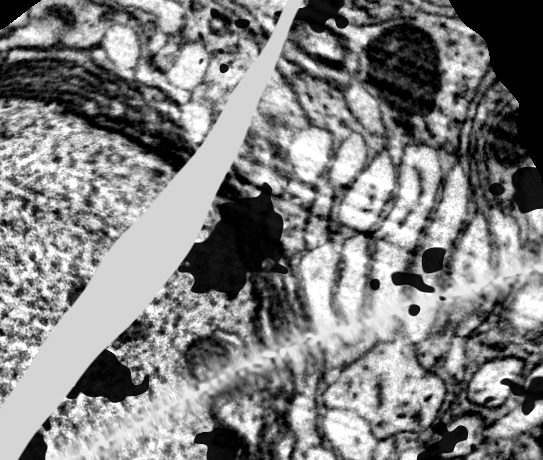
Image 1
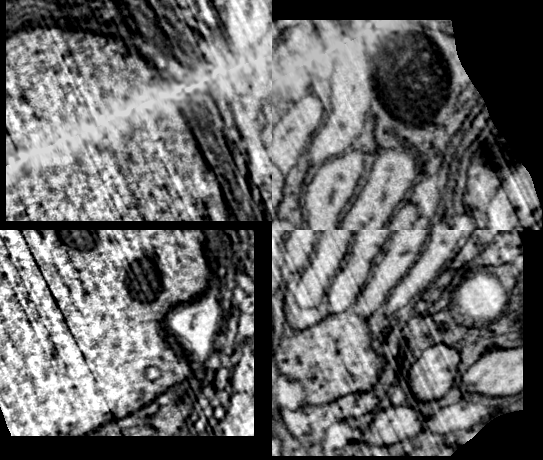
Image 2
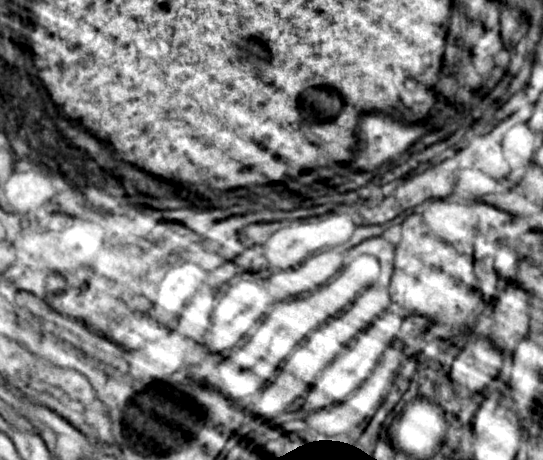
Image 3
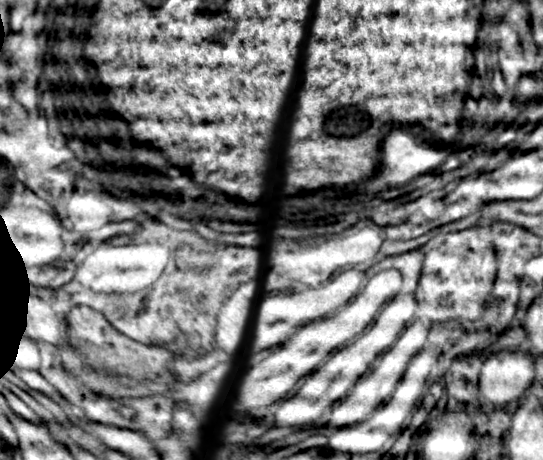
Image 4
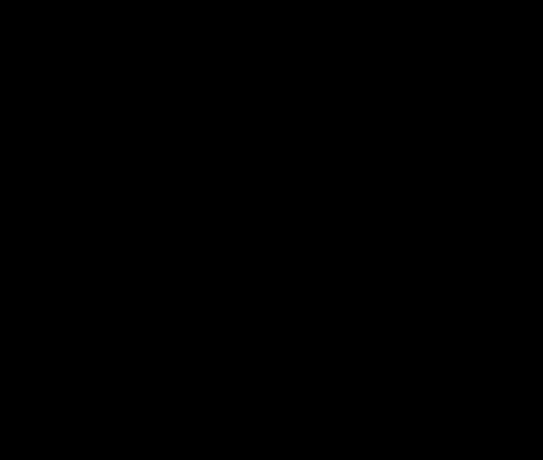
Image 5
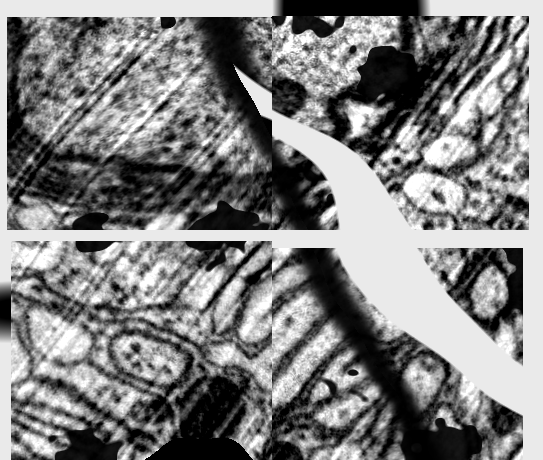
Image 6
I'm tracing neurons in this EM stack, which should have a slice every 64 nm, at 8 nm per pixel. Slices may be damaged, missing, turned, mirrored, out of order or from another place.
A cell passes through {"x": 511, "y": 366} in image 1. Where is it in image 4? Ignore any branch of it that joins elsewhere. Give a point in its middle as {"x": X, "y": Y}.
{"x": 507, "y": 374}

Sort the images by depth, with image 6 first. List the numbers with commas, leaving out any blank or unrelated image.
6, 1, 3, 2, 4

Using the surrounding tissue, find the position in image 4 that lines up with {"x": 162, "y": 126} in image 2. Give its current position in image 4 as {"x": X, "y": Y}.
{"x": 245, "y": 176}

